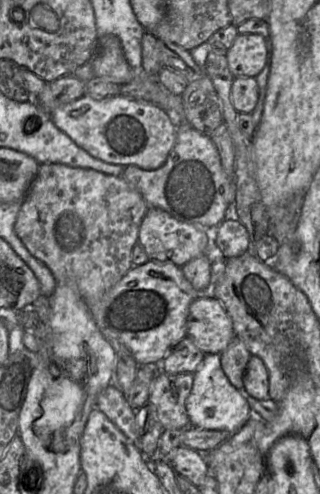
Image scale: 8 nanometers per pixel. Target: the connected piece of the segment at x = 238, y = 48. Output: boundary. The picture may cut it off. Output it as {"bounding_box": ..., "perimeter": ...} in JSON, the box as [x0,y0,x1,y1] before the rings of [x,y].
{"bounding_box":[227,34,269,77],"perimeter":[[[239,34],[227,51],[231,73],[236,77],[256,77],[268,58],[269,40],[261,34]]]}

